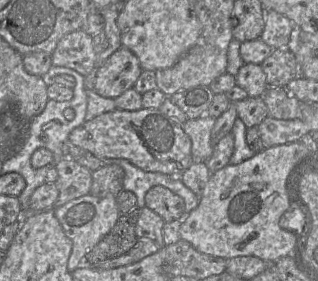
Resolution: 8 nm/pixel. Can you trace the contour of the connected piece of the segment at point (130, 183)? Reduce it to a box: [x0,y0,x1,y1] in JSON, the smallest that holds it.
[101,158,199,215]

